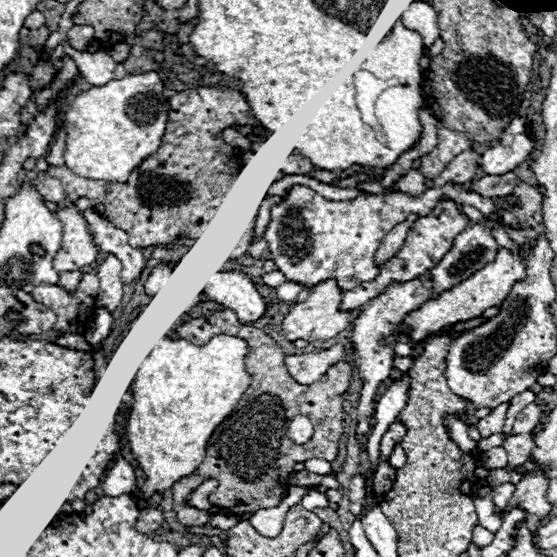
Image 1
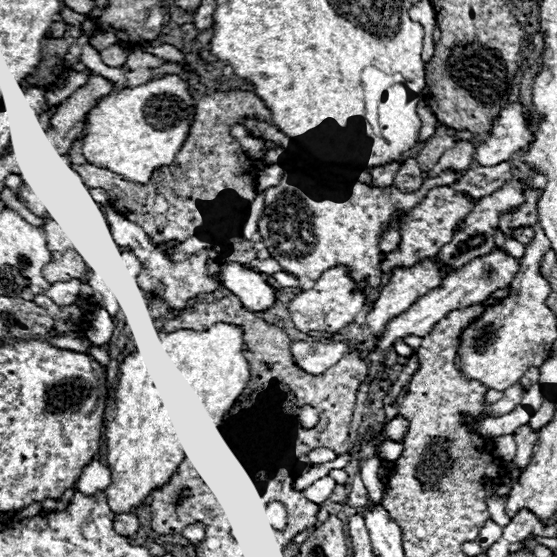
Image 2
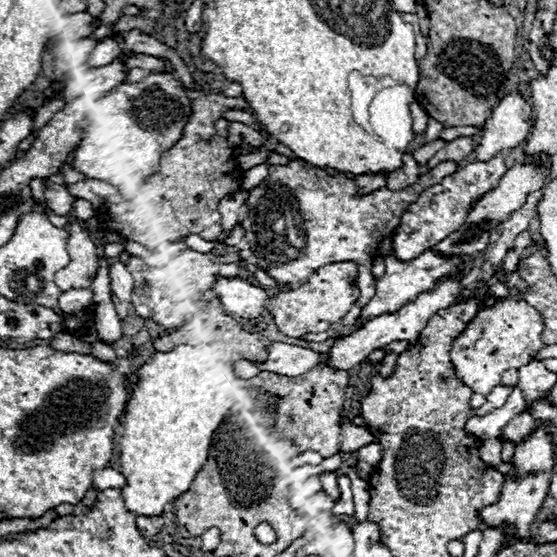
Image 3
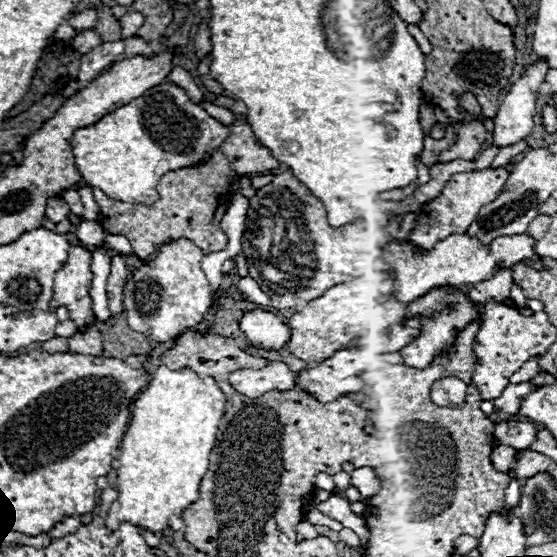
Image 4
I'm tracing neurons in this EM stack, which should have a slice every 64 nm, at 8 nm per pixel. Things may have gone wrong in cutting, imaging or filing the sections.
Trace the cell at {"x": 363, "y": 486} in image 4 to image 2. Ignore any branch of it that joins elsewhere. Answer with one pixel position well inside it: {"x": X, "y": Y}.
{"x": 390, "y": 450}

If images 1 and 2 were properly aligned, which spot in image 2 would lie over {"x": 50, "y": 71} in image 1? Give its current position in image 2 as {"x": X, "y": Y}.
{"x": 70, "y": 78}

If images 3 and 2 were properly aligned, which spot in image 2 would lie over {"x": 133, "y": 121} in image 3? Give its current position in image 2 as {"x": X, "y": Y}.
{"x": 147, "y": 122}

